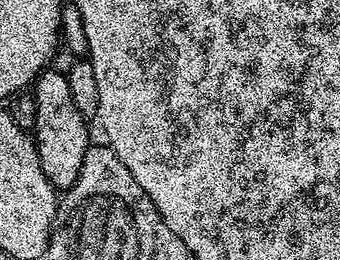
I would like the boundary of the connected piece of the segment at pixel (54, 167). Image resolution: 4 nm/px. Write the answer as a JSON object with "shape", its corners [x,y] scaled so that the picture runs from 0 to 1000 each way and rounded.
{"shape":[[[153,258],[118,281],[91,331],[103,381],[103,538],[115,627],[126,642],[126,673],[171,735],[206,727],[232,688],[232,642],[244,642],[244,596],[256,596],[268,531],[262,531],[265,469],[221,412],[221,381],[209,369],[209,319],[200,292],[176,285]]]}

